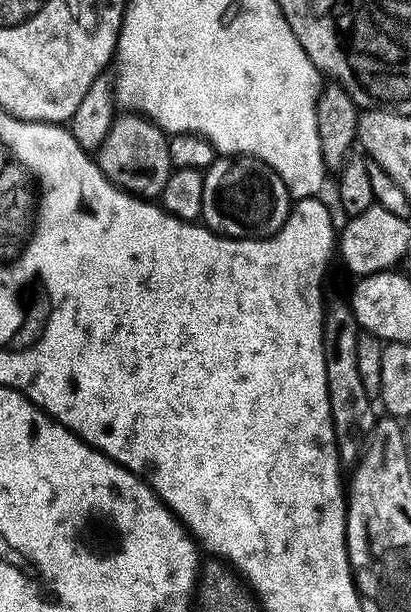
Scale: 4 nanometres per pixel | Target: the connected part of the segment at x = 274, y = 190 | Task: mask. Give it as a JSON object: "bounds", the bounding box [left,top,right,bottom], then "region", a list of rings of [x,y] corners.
{"bounds":[202,155,294,239],"region":[[[255,155],[217,157],[204,172],[202,223],[229,239],[266,239],[288,219],[294,200],[270,165]]]}

